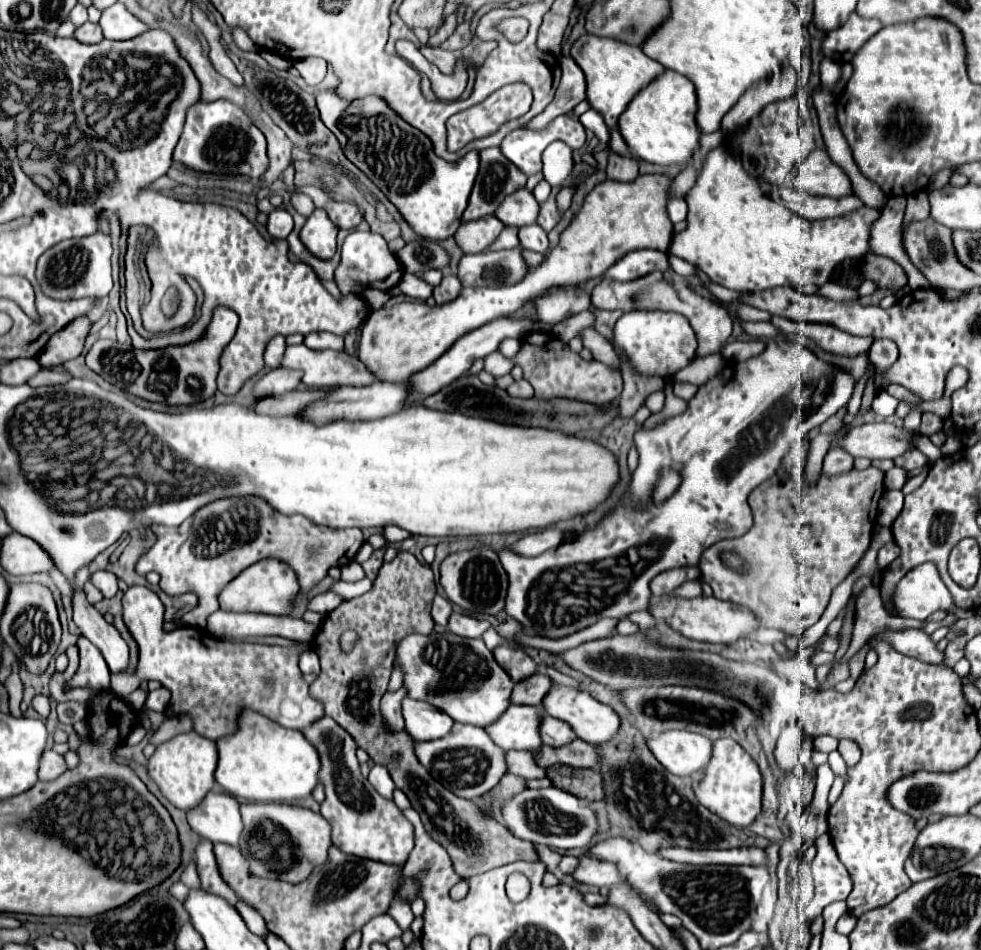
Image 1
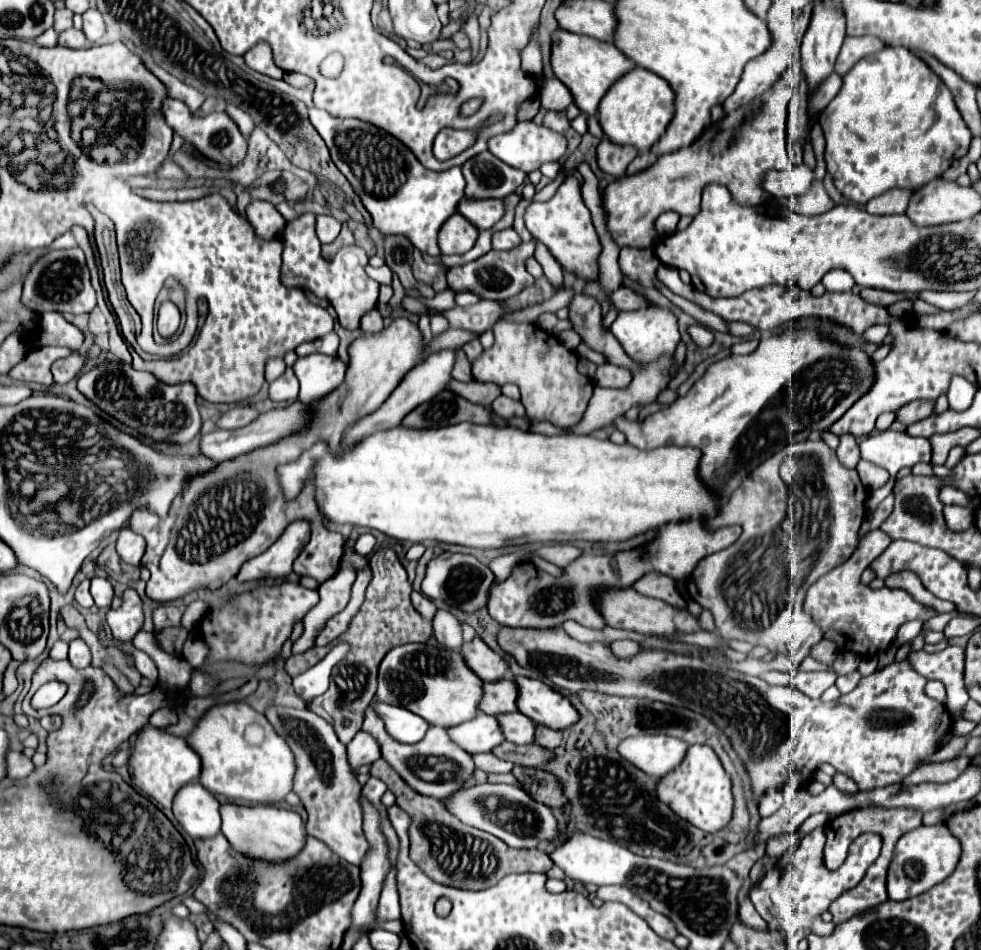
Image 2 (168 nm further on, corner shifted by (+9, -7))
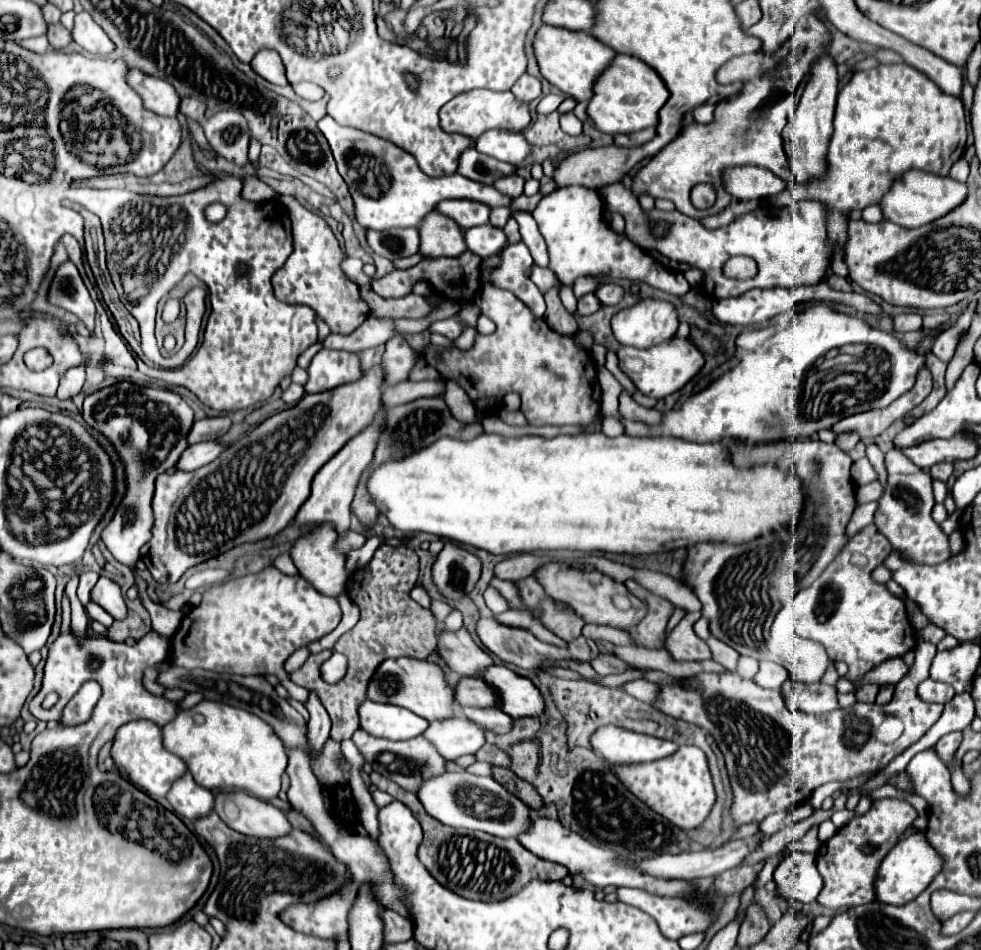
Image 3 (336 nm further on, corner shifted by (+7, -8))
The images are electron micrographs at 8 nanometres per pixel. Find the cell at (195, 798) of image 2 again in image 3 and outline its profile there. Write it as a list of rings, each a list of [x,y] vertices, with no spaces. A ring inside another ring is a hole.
[[[187,773],[183,775],[183,779],[175,781],[175,787],[171,787],[171,791],[167,793],[167,801],[173,805],[179,817],[197,821],[213,811],[215,797],[209,789],[199,787],[195,779]]]

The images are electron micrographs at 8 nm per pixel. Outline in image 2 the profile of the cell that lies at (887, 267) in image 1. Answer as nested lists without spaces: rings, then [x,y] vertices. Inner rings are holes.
[[[863,288],[863,290],[861,290],[861,296],[863,296],[867,302],[881,304],[881,306],[891,306],[893,302],[907,298],[905,294],[895,294],[895,292],[885,292],[885,290],[873,290],[873,288]]]

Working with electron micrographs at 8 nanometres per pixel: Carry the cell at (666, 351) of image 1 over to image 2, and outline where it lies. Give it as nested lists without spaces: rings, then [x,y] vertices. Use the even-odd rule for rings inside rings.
[[[655,304],[633,312],[619,312],[617,320],[611,324],[611,330],[619,340],[619,344],[623,346],[623,350],[635,362],[651,362],[651,360],[657,360],[661,354],[673,354],[681,340],[675,314],[669,308],[661,308]]]

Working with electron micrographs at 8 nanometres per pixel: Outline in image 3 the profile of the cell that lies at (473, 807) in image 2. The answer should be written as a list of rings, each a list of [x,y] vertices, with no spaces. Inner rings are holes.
[[[447,773],[447,775],[439,775],[435,779],[429,779],[427,783],[423,783],[423,787],[419,789],[417,793],[419,801],[423,803],[425,811],[439,819],[441,823],[449,825],[449,827],[465,827],[465,829],[475,829],[475,831],[485,831],[489,835],[497,835],[497,837],[503,837],[503,839],[517,839],[519,835],[527,833],[533,819],[531,815],[535,815],[535,811],[525,805],[519,797],[511,795],[501,783],[497,783],[493,777],[477,777],[477,775],[471,775],[471,773]]]

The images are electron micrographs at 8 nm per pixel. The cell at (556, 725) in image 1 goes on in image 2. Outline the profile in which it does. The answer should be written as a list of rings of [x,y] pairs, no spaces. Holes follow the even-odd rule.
[[[521,712],[497,714],[495,718],[507,742],[513,742],[513,744],[533,744],[535,742],[535,724]]]

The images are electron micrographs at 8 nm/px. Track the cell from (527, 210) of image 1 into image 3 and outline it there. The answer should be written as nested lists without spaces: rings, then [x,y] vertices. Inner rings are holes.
[[[449,199],[443,201],[437,207],[439,213],[455,219],[455,223],[459,223],[459,227],[463,229],[471,229],[477,225],[483,225],[489,221],[491,215],[491,207],[479,201],[471,201],[471,199]]]

